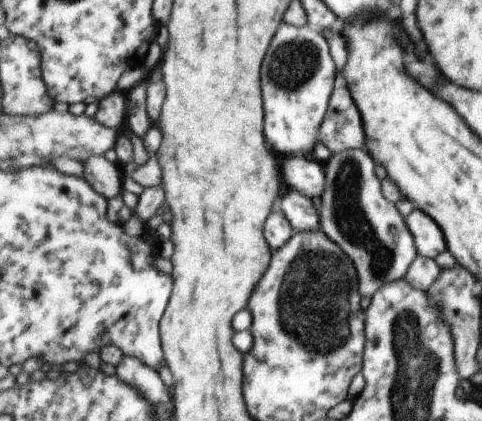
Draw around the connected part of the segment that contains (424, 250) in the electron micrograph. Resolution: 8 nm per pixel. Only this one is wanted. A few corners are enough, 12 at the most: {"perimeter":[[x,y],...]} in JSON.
{"perimeter":[[424,211],[406,218],[419,255],[448,251],[444,231]]}

